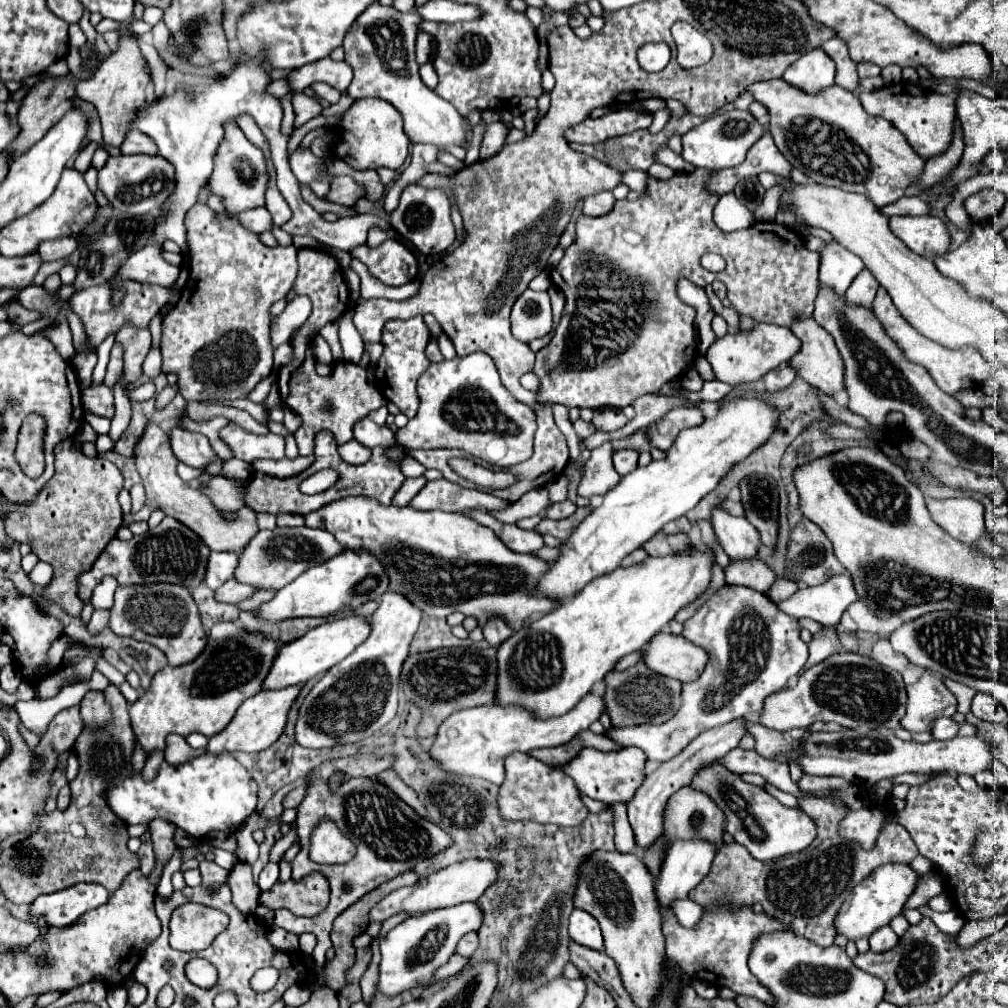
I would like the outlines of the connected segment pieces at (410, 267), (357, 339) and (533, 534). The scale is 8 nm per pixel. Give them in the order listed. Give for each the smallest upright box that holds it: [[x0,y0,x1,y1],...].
[[352,239,418,285],[337,309,364,365],[470,511,544,553]]

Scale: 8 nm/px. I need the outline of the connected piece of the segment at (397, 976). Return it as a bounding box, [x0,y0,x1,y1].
[378,901,484,997]

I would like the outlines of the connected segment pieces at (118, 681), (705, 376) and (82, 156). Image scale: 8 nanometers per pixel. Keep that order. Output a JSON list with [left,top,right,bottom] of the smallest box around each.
[[96,655,126,686],[695,355,714,381],[74,143,96,173]]

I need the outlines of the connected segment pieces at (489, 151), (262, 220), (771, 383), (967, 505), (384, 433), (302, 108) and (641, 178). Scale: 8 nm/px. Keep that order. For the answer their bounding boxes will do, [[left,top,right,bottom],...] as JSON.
[[480,121,508,159],[236,207,272,233],[762,365,796,391],[930,497,986,543],[354,417,396,449],[292,93,322,127],[622,170,647,195]]

